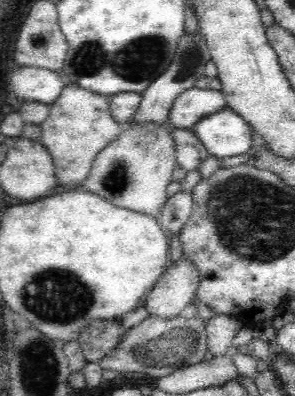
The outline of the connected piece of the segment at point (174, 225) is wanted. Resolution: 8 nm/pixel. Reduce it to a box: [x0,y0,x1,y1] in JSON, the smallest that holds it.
[157,190,193,234]

